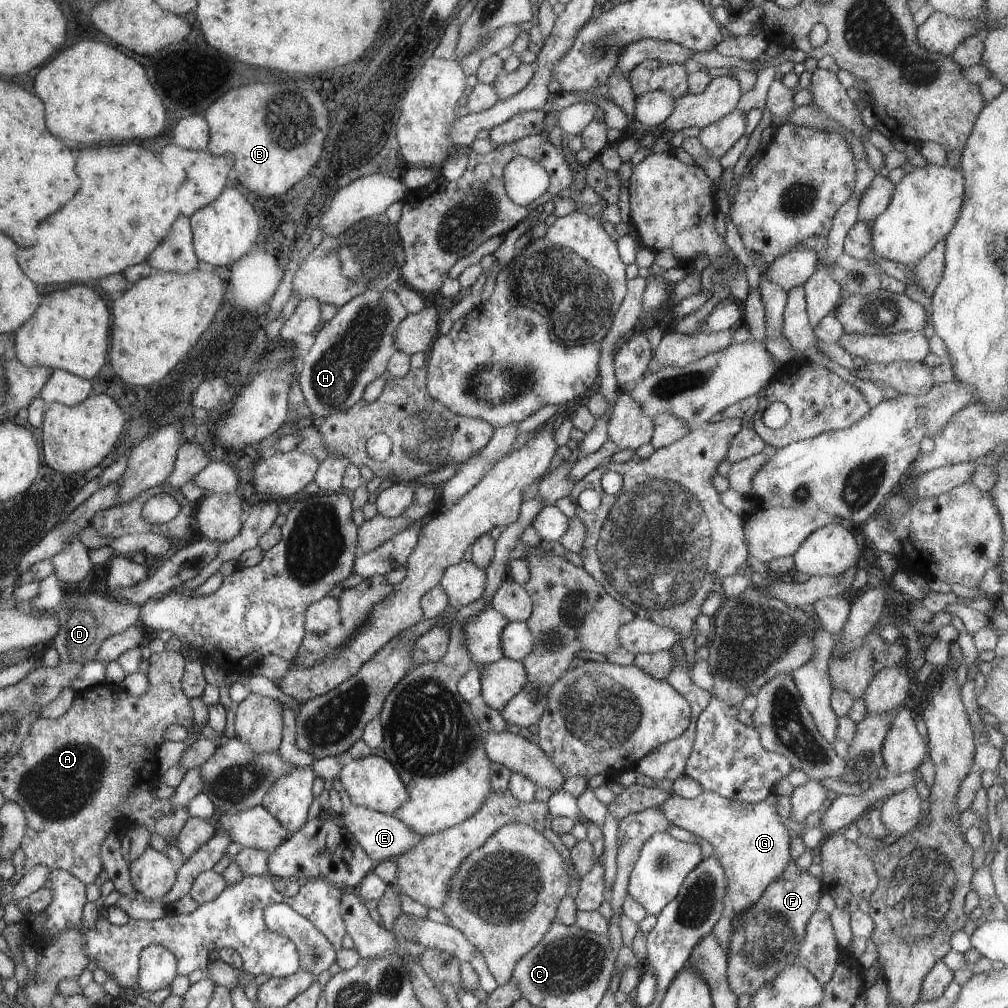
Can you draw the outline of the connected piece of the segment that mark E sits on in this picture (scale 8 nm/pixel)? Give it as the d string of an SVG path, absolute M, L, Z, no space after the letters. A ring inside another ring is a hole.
M352 804L348 810L342 810L339 818L342 819L343 825L354 836L364 852L377 863L388 859L396 860L397 857L410 851L414 845L417 845L424 838L393 815L379 813Z

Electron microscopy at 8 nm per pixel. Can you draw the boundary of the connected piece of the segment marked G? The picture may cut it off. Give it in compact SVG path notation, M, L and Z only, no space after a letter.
M704 791L693 799L672 795L657 807L672 826L680 826L699 839L710 842L714 847L712 856L724 867L727 878L724 908L711 933L727 956L732 935L736 932L733 926L735 919L759 902L764 889L778 878L792 861L789 844L792 836L790 830L788 832L784 826L784 817L776 812L775 803L775 792L770 792L762 802L748 804L721 797L712 791Z

